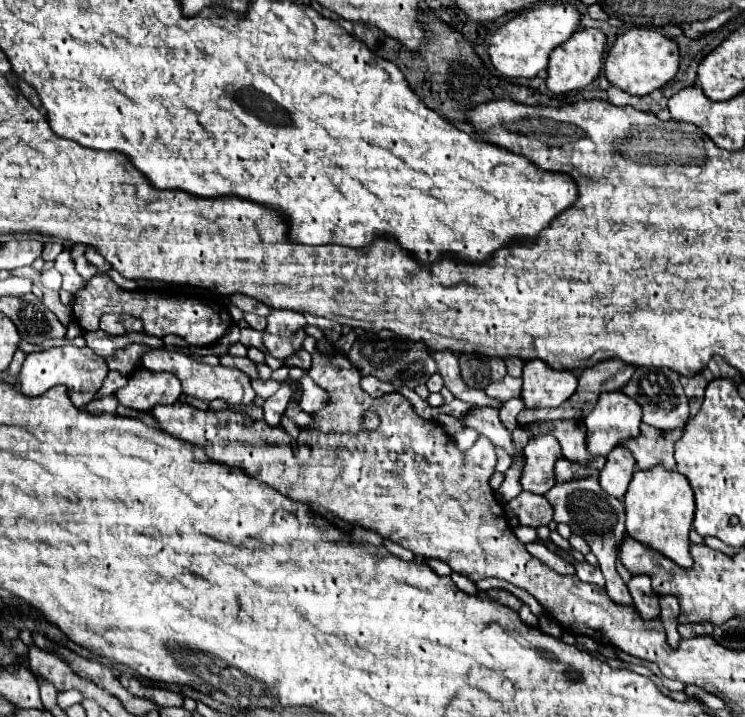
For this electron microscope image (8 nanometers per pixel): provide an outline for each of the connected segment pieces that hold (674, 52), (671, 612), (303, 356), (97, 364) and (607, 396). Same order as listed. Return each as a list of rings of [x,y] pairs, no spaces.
[[[635,27],[617,37],[615,45],[605,57],[605,77],[611,85],[627,91],[629,95],[649,95],[669,83],[679,71],[679,45],[677,41],[661,35],[659,31]]]
[[[665,595],[665,597],[659,599],[659,603],[661,603],[661,617],[659,617],[659,619],[661,619],[663,627],[665,627],[667,643],[669,643],[671,647],[677,647],[679,641],[681,641],[681,637],[679,637],[679,633],[677,633],[679,601],[677,601],[677,597],[673,597],[673,595]]]
[[[301,349],[297,355],[291,355],[285,363],[289,363],[289,365],[293,365],[293,367],[299,367],[299,369],[307,371],[307,369],[311,367],[311,355],[309,355],[305,349]]]
[[[73,345],[53,347],[47,351],[27,355],[27,359],[23,361],[21,373],[19,373],[19,389],[25,395],[35,397],[35,395],[41,395],[55,385],[65,385],[73,405],[77,409],[83,409],[89,401],[95,399],[95,393],[99,391],[107,371],[109,369],[107,369],[105,359],[99,357],[97,353],[93,353],[89,347],[73,347]]]
[[[619,391],[601,393],[595,409],[585,419],[585,425],[589,453],[605,457],[621,441],[637,437],[641,407]]]

